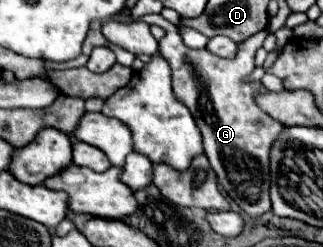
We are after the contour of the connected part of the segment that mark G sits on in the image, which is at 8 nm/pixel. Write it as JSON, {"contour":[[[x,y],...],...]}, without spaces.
{"contour":[[[178,28],[176,34],[166,34],[160,40],[160,54],[172,68],[174,96],[194,116],[194,122],[204,138],[206,158],[212,162],[212,170],[216,172],[218,182],[248,216],[262,216],[272,206],[268,198],[268,186],[270,186],[268,154],[272,142],[276,142],[280,130],[284,130],[280,122],[268,118],[256,106],[256,92],[260,90],[264,94],[266,92],[264,84],[246,80],[256,68],[254,54],[264,44],[266,34],[268,32],[264,30],[240,42],[236,58],[220,58],[210,54],[206,48],[202,50],[186,48],[178,34]]]}

